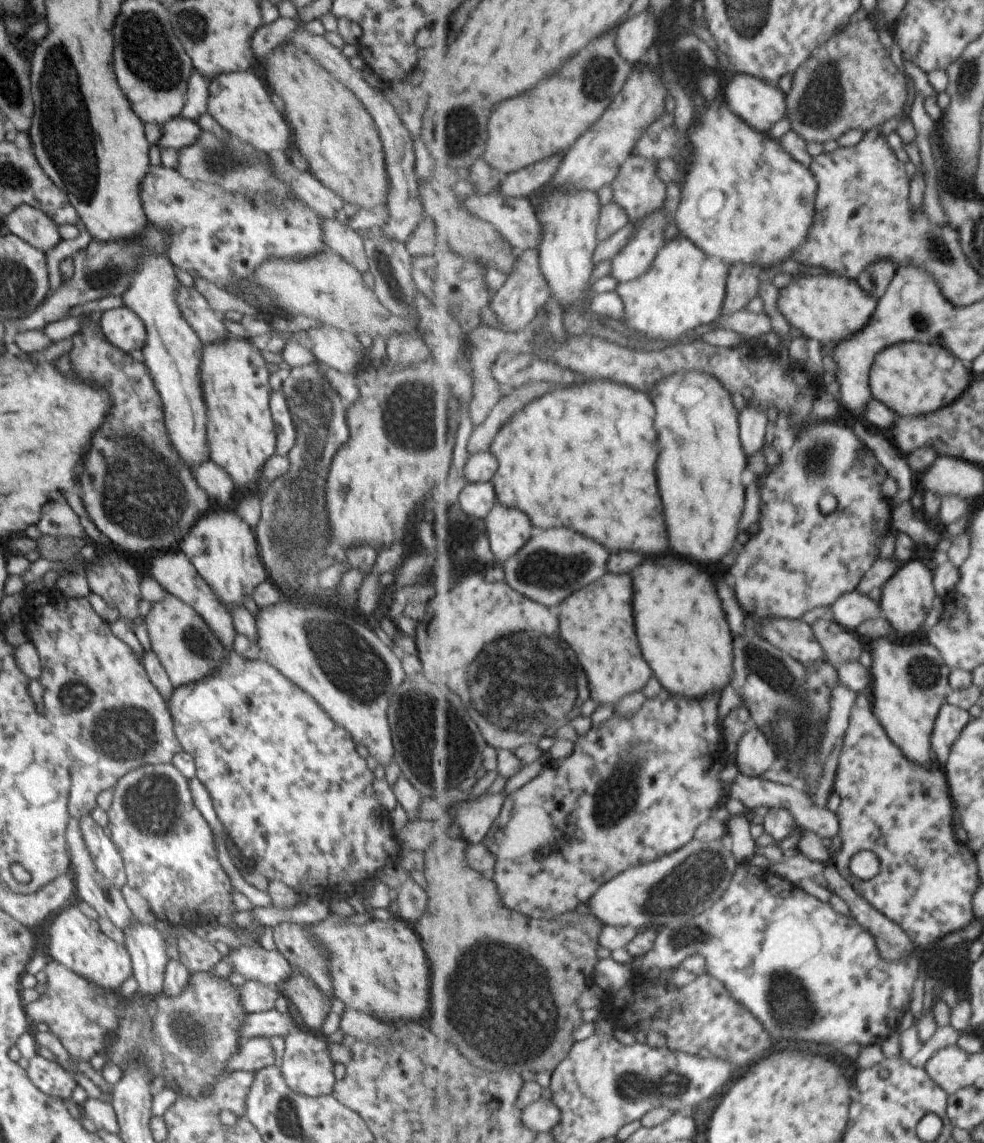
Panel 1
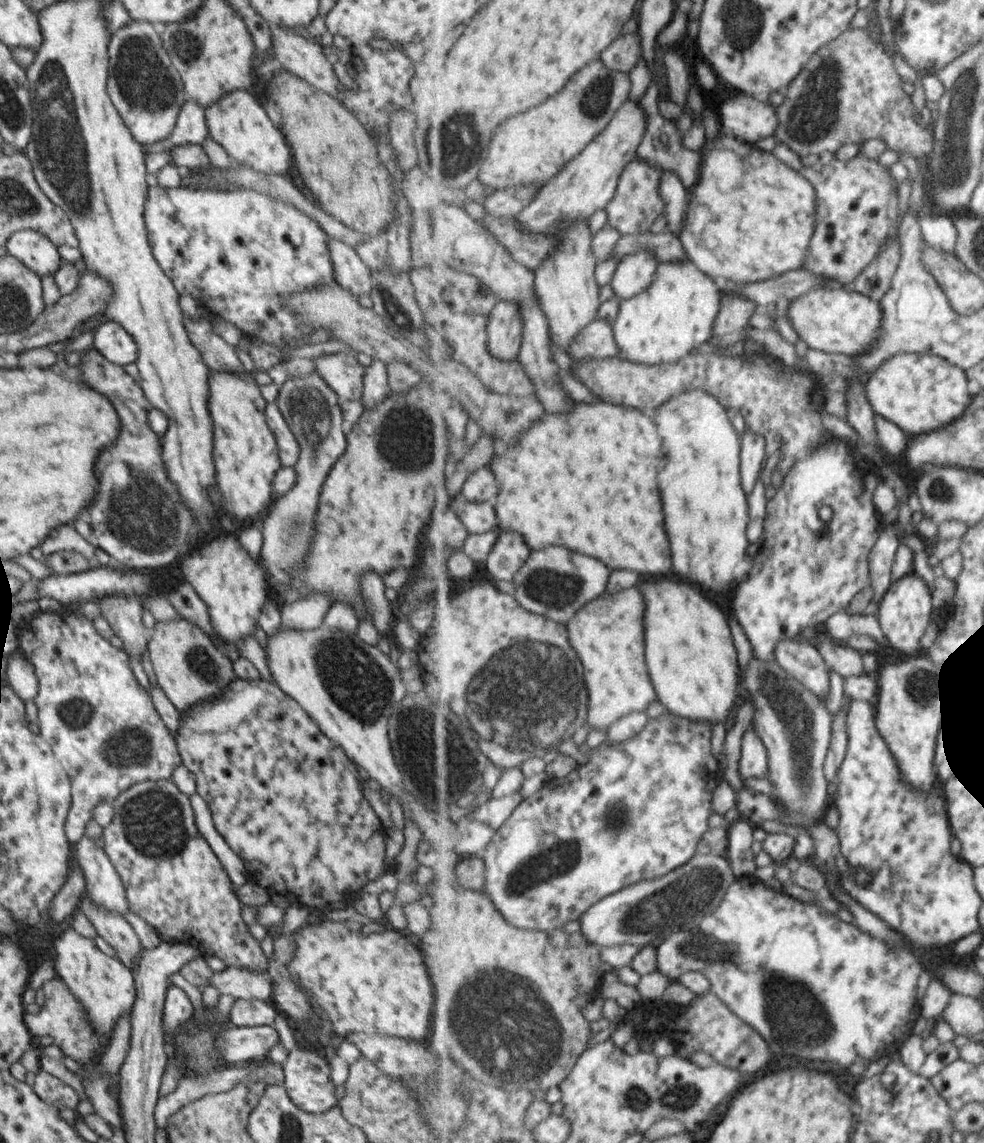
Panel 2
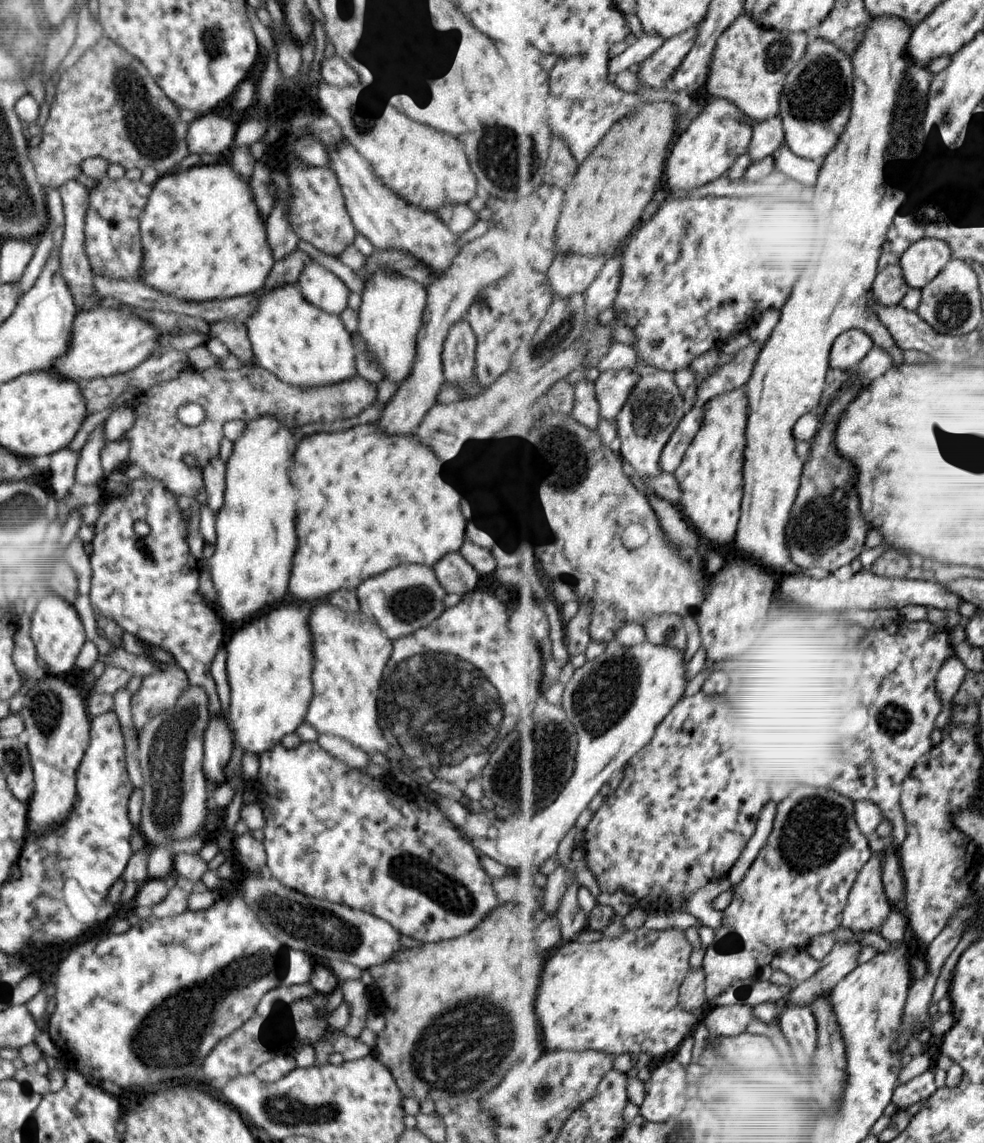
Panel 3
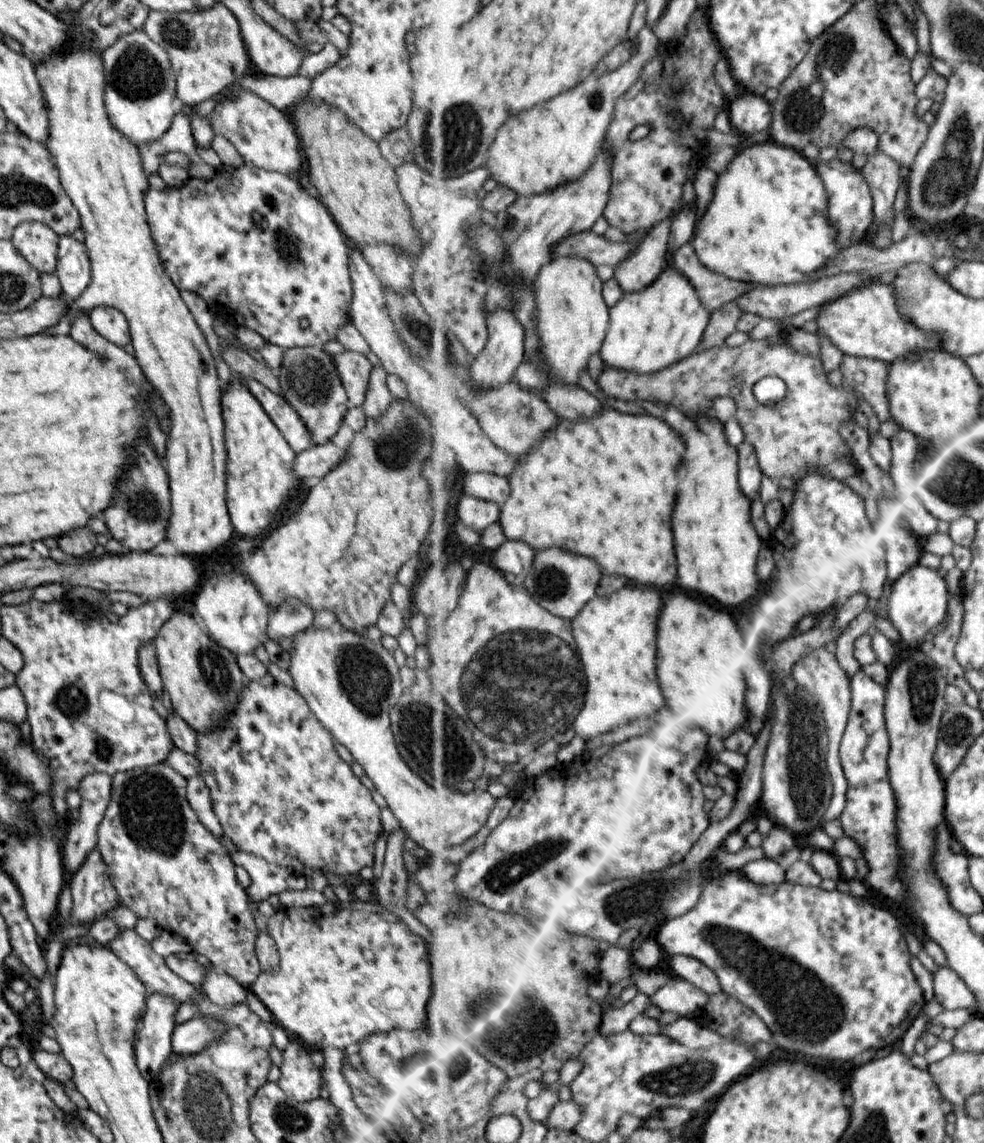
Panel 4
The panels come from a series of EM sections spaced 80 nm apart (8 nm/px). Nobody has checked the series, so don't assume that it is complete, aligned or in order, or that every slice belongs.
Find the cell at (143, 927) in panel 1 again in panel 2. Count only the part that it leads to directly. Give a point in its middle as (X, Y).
(139, 1077)

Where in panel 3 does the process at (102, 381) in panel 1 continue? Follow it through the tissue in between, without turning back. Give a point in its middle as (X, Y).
(825, 530)

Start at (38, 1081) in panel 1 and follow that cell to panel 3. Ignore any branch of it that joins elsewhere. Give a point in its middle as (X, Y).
(921, 1089)

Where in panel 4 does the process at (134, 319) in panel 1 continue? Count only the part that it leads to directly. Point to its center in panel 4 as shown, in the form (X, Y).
(107, 321)

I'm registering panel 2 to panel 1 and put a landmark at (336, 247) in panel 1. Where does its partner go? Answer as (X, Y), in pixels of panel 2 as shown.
(333, 263)

